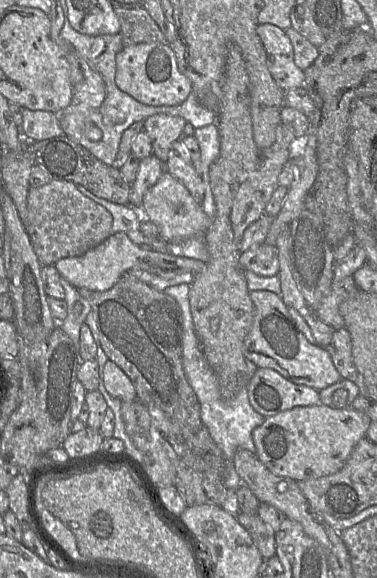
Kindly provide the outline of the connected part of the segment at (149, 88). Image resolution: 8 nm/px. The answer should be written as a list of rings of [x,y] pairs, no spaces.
[[[166,42],[123,47],[116,55],[115,83],[122,92],[149,106],[180,105],[192,92],[190,80],[180,72],[175,53]]]

